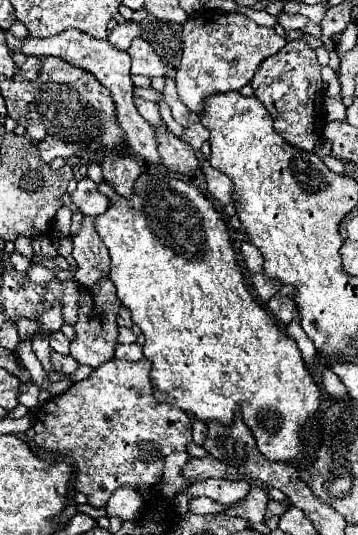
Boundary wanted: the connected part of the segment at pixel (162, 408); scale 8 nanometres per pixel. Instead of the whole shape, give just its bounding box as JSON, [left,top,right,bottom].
[35,359,191,507]

